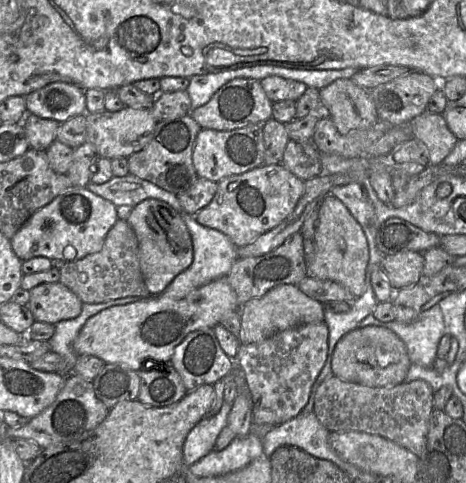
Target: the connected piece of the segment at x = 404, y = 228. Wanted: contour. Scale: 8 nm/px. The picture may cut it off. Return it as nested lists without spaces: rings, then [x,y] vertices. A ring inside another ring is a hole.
[[[389,218],[379,228],[376,246],[385,255],[402,251],[425,251],[439,247],[441,236],[425,232],[421,228],[400,218]]]

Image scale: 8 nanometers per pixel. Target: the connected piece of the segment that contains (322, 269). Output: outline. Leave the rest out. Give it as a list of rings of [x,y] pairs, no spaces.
[[[333,195],[324,196],[318,206],[318,227],[314,235],[314,253],[307,263],[307,276],[332,280],[359,297],[366,288],[369,246],[366,235],[348,208]]]

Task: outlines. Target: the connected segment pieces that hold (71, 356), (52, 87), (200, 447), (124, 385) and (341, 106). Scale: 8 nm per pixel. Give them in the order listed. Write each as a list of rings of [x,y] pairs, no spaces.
[[[126,297],[110,300],[103,303],[83,303],[81,313],[76,318],[63,320],[55,324],[55,332],[48,340],[51,351],[59,354],[66,361],[66,372],[60,373],[67,377],[73,370],[78,354],[74,351],[73,343],[85,322],[104,309],[125,305],[141,300],[141,297]]]
[[[53,82],[25,96],[27,113],[63,123],[86,113],[85,91],[66,82]]]
[[[223,402],[220,411],[204,417],[189,432],[183,446],[183,460],[186,467],[198,462],[214,449],[218,435],[227,426],[232,404]]]
[[[105,364],[92,382],[97,398],[109,410],[118,402],[136,400],[139,394],[138,373],[121,364]]]
[[[351,78],[338,79],[319,90],[322,111],[329,116],[341,134],[367,129],[380,121],[370,91],[358,86]]]

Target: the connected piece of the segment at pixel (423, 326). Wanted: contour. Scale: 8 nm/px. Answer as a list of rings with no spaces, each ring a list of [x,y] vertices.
[[[438,304],[422,311],[411,323],[396,320],[382,322],[369,315],[357,328],[368,325],[381,326],[394,332],[405,344],[411,363],[427,368],[433,368],[439,341],[446,334],[442,310]]]

